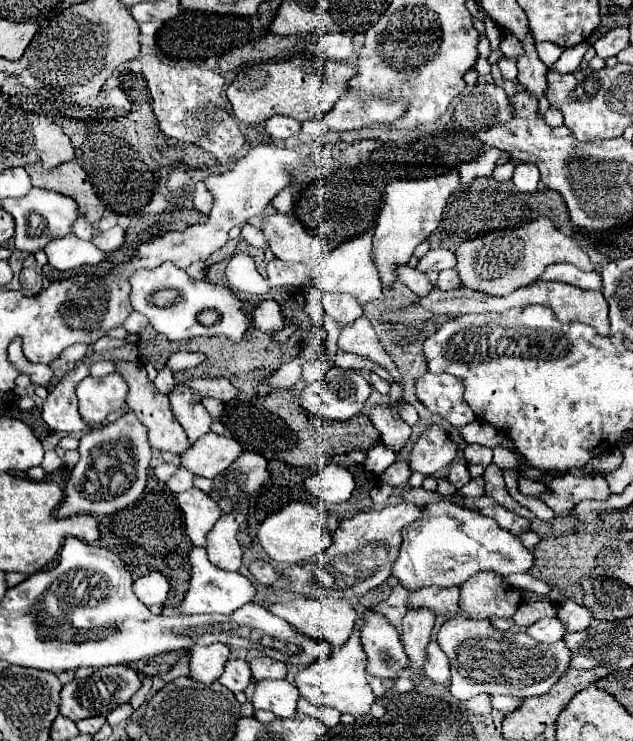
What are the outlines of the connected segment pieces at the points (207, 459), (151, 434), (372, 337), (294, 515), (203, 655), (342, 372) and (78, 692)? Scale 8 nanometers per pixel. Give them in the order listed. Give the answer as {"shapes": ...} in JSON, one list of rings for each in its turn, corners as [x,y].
{"shapes":[[[[208,433],[182,455],[182,467],[194,475],[216,477],[228,469],[240,453],[242,445],[232,437]]],[[[124,361],[124,363],[116,363],[118,365],[118,373],[122,373],[122,377],[126,379],[130,391],[128,391],[128,407],[136,413],[136,417],[140,419],[140,423],[148,429],[148,443],[154,447],[154,449],[160,449],[160,451],[168,451],[168,453],[184,453],[190,443],[186,439],[186,433],[182,429],[182,425],[178,423],[178,419],[174,417],[172,409],[170,409],[170,399],[166,395],[160,395],[158,389],[154,387],[152,381],[148,381],[146,377],[146,369],[140,365],[140,363],[130,363],[130,361]]],[[[364,315],[358,321],[354,321],[352,325],[344,327],[344,331],[338,337],[338,349],[346,351],[346,353],[354,353],[354,355],[362,355],[382,367],[386,367],[390,371],[390,375],[394,377],[394,381],[398,385],[402,385],[402,375],[396,369],[396,365],[392,363],[390,355],[384,351],[384,347],[378,341],[378,335],[370,323],[370,319]]],[[[294,501],[264,519],[258,531],[258,541],[262,543],[270,559],[278,563],[302,563],[318,553],[324,553],[332,545],[332,531],[328,529],[328,515],[324,511],[316,509],[310,503]]],[[[224,643],[194,645],[194,649],[190,649],[190,659],[188,659],[190,667],[188,677],[192,681],[212,685],[224,673],[224,663],[228,657],[230,649]]],[[[332,367],[324,381],[312,383],[300,393],[300,397],[302,397],[300,405],[306,411],[310,411],[314,415],[320,415],[324,419],[346,421],[346,419],[350,419],[350,417],[354,417],[362,411],[370,393],[372,393],[372,385],[362,375],[358,375],[356,371],[346,371],[346,369],[340,369],[340,367]]],[[[112,665],[112,667],[102,667],[98,671],[94,671],[94,675],[86,677],[86,679],[74,679],[70,683],[66,683],[62,687],[60,693],[60,715],[72,719],[72,721],[80,721],[86,717],[94,717],[94,715],[110,715],[110,711],[114,711],[118,705],[130,701],[130,697],[140,689],[140,677],[134,669],[126,667],[126,665]]]]}

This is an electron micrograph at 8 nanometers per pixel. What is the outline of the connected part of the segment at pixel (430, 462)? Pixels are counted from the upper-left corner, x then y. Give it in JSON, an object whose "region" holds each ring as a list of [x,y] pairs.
{"region":[[[430,425],[416,441],[410,453],[410,469],[432,475],[454,461],[458,443],[438,425]]]}

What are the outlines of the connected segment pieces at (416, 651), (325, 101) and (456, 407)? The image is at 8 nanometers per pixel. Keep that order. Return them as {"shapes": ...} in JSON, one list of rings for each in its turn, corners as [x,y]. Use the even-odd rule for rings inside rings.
{"shapes":[[[[410,607],[402,619],[402,643],[404,651],[410,659],[410,669],[422,673],[424,665],[424,649],[430,641],[430,631],[434,627],[434,613],[426,607]]],[[[300,59],[272,61],[272,63],[252,65],[240,71],[226,93],[228,93],[228,99],[232,103],[236,117],[246,125],[266,121],[274,113],[294,117],[298,121],[310,121],[310,119],[322,119],[334,107],[338,97],[346,91],[346,81],[350,81],[354,73],[356,69],[352,65],[330,61],[330,59],[324,61],[324,67],[312,73],[304,71]]],[[[448,373],[422,375],[416,383],[416,395],[432,413],[442,415],[454,427],[464,427],[476,419],[464,401],[462,381]]]]}

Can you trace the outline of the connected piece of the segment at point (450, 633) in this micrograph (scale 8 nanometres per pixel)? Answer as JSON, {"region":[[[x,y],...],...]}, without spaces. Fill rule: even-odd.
{"region":[[[452,617],[438,631],[438,645],[450,659],[451,694],[460,701],[468,700],[478,694],[492,695],[492,708],[512,713],[522,703],[520,697],[544,695],[562,673],[570,671],[570,649],[556,641],[552,645],[542,645],[532,641],[524,631],[500,631],[492,627],[490,621],[474,621],[470,617]],[[478,681],[478,683],[471,683]],[[518,695],[518,697],[506,697]]]}

